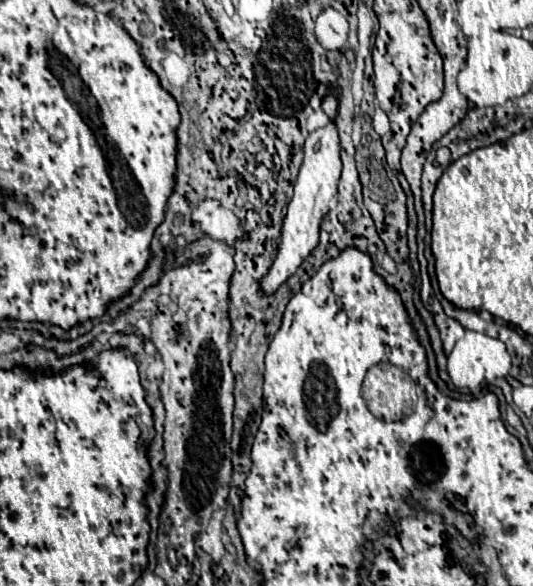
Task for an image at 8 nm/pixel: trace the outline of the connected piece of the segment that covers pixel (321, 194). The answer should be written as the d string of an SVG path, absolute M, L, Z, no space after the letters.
M329 93L323 99L321 107L329 115L331 123L323 129L313 131L305 141L305 159L303 159L303 165L301 165L297 181L295 181L293 199L289 203L285 219L283 219L281 237L277 241L277 255L275 255L271 269L259 279L259 287L263 289L263 295L275 293L299 269L299 265L307 259L307 255L317 247L321 221L329 211L331 199L337 195L337 183L341 177L341 147L339 147L339 137L337 137L337 131L333 125L333 117L337 111L335 95Z

